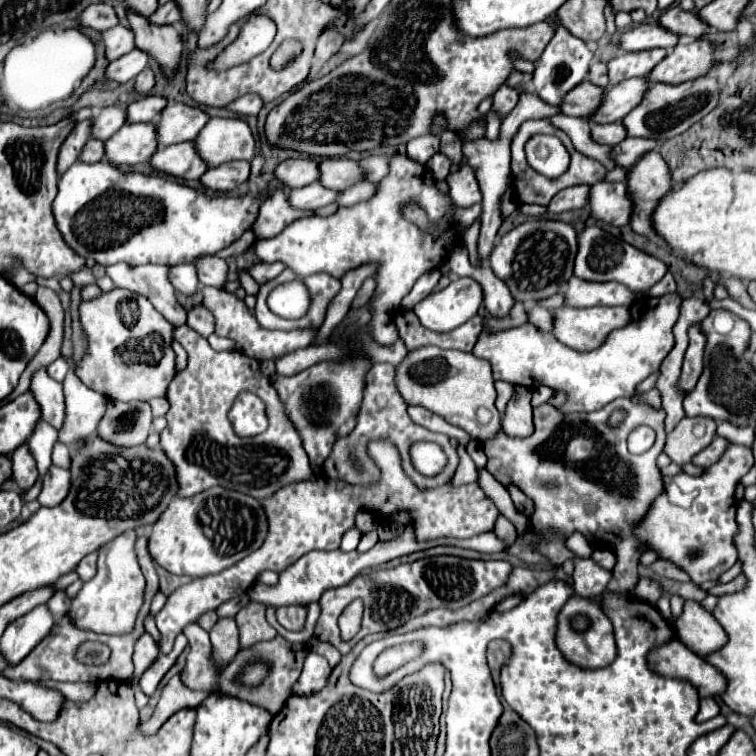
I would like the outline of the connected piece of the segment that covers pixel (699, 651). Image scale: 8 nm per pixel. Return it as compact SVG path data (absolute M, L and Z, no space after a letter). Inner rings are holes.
M698 601L684 603L684 611L678 617L676 627L678 637L700 657L708 657L710 653L722 649L728 643L722 625Z

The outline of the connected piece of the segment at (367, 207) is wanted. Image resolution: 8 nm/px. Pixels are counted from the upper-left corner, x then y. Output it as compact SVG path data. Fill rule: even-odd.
M394 155L388 177L382 179L378 193L370 201L362 201L352 207L340 207L330 217L298 219L272 239L256 239L252 249L258 261L282 261L301 278L326 271L328 275L340 279L348 269L360 267L362 263L380 261L380 271L376 277L376 299L370 304L372 333L380 345L392 345L398 339L392 315L400 307L402 297L410 293L422 273L438 267L448 259L452 245L456 245L454 239L458 239L454 237L454 229L422 231L414 223L406 221L402 207L410 203L426 211L430 221L438 221L442 213L452 207L452 203L446 201L438 189L434 189L432 171L426 165L420 165L406 155Z

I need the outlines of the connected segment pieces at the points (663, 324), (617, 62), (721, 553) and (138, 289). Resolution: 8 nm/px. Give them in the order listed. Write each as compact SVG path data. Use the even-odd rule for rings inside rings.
M678 293L650 299L642 297L634 301L630 325L616 329L616 333L610 333L604 345L588 353L566 347L552 333L542 333L530 323L504 331L490 331L484 327L472 353L490 361L494 379L526 387L548 385L556 391L570 391L562 413L590 413L602 409L614 399L632 397L636 385L660 367L664 357L674 347L670 329L678 321L680 303L682 299Z
M648 49L648 51L630 51L620 57L614 57L608 63L608 75L610 75L610 87L618 85L620 81L632 79L632 77L644 77L650 73L662 59L666 57L666 49Z
M732 443L720 457L720 461L706 469L702 477L676 477L676 483L682 491L698 491L696 499L688 509L672 507L670 503L662 507L662 499L658 497L642 525L636 527L636 535L646 541L650 549L656 549L662 559L670 559L678 567L682 567L694 583L702 585L706 581L718 579L738 559L738 551L734 545L734 537L738 531L734 489L736 483L752 469L752 465L752 451L748 447Z
M116 263L106 267L108 277L114 281L116 287L120 289L128 289L134 295L142 295L146 297L174 327L182 327L186 325L186 311L176 303L176 291L170 283L170 267L168 265L138 265L138 267L130 267L126 263Z

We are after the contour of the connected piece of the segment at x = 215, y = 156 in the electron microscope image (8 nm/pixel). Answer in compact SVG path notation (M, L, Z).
M214 117L194 143L202 159L208 161L208 167L218 167L234 159L252 161L256 153L252 129L238 117Z

